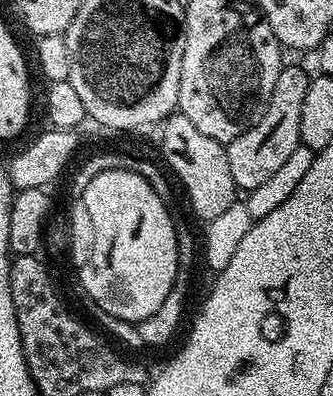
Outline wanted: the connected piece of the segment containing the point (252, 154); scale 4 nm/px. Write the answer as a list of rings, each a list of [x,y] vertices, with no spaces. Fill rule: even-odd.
[[[286,65],[279,72],[279,80],[275,80],[275,89],[271,91],[271,100],[265,109],[265,115],[243,136],[235,136],[225,146],[227,165],[231,168],[231,180],[238,191],[248,192],[259,188],[272,174],[284,164],[291,152],[301,145],[299,136],[299,115],[303,109],[303,96],[307,93],[310,75],[304,74],[297,66]]]

